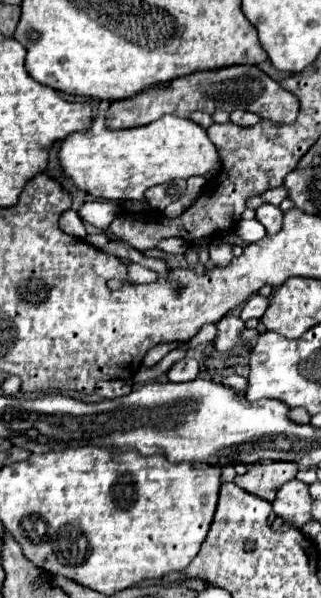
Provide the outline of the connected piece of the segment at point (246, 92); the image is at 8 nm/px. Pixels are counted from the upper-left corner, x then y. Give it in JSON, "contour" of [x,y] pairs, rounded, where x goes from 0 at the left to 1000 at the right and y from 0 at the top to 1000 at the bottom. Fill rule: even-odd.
{"contour":[[[729,109],[679,119],[636,119],[636,122],[598,122],[579,129],[555,129],[523,139],[523,145],[467,145],[449,156],[430,156],[405,166],[380,166],[368,172],[349,172],[336,182],[336,212],[343,216],[405,216],[461,209],[486,199],[498,199],[517,189],[548,189],[555,196],[592,196],[604,186],[785,186],[810,192],[816,199],[841,199],[854,206],[916,206],[935,186],[935,172],[922,159],[879,149],[860,135],[847,135],[822,119],[785,109]]]}

